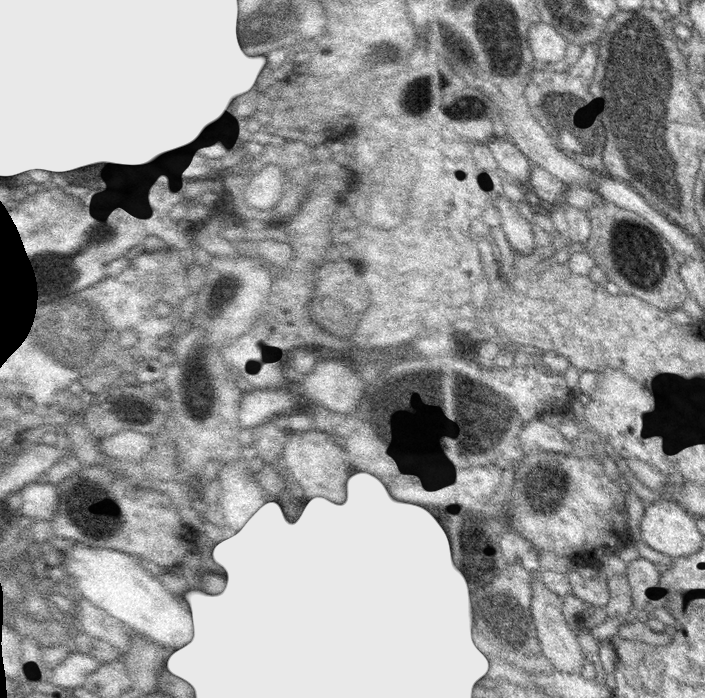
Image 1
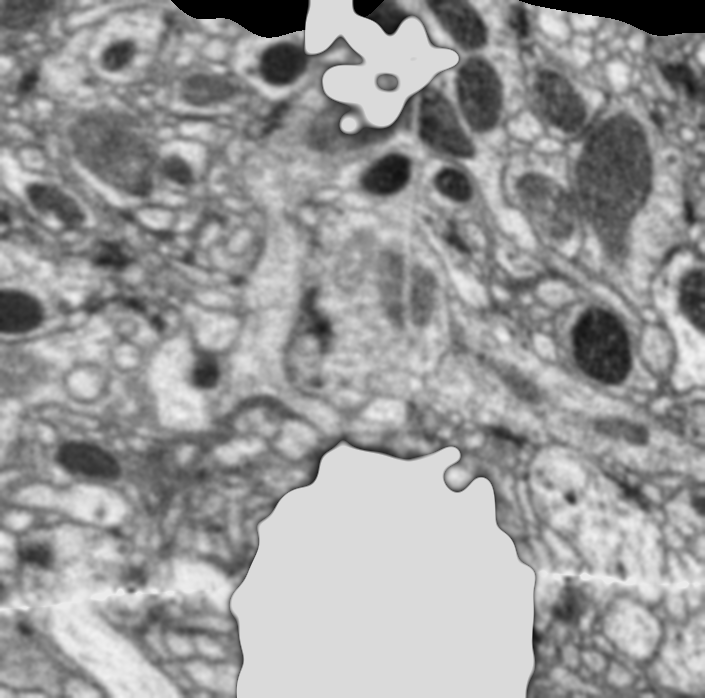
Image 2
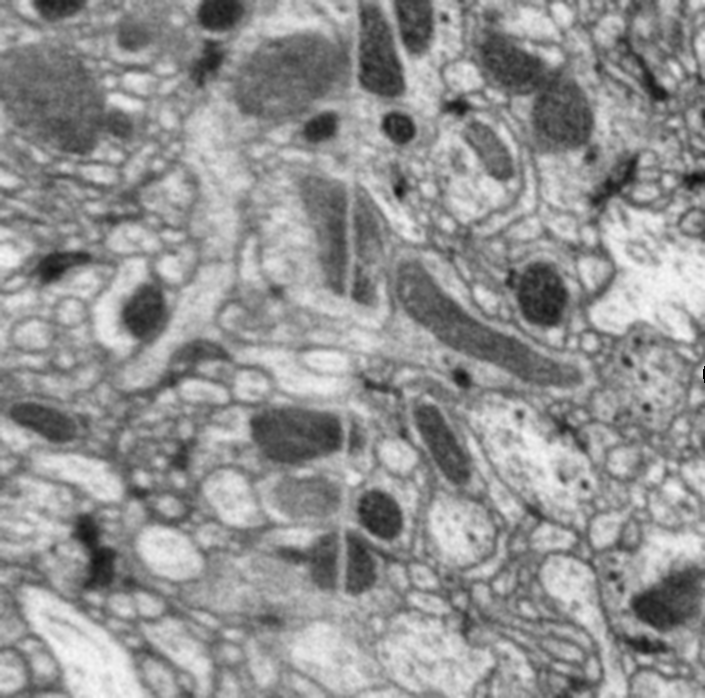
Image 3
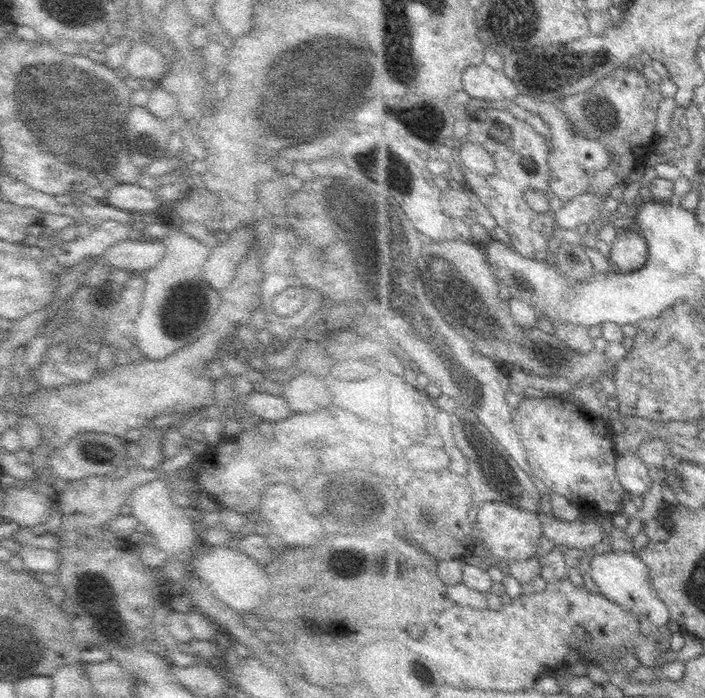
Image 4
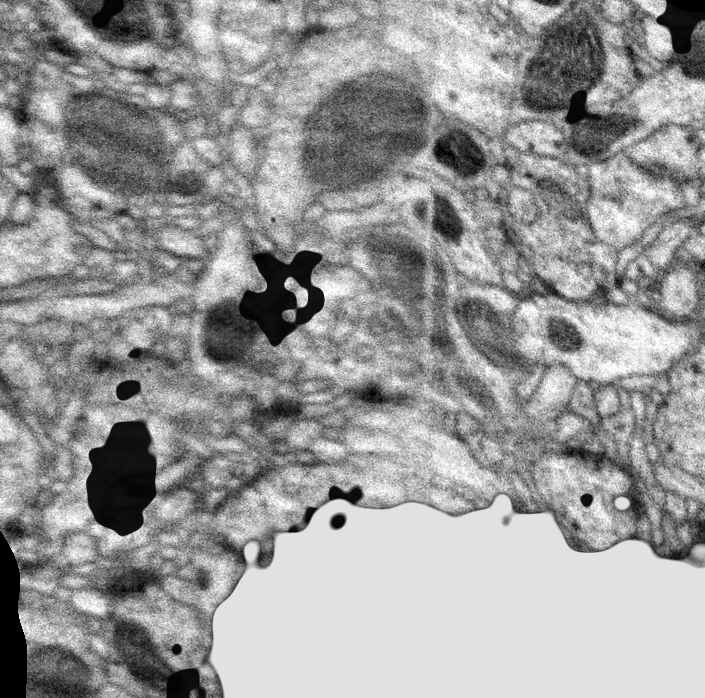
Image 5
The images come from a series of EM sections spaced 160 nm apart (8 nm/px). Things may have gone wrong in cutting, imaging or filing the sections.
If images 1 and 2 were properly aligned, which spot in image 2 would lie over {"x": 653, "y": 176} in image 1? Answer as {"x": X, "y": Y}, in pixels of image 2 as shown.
{"x": 622, "y": 264}

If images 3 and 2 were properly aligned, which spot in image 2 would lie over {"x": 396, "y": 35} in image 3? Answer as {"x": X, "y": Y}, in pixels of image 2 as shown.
{"x": 457, "y": 88}

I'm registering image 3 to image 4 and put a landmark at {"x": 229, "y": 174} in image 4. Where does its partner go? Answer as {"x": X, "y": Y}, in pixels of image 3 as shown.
{"x": 200, "y": 161}

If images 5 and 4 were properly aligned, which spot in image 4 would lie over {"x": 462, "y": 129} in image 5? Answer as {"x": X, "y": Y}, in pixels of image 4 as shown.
{"x": 410, "y": 82}

